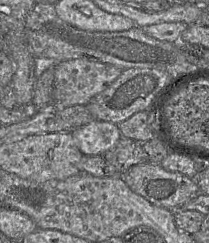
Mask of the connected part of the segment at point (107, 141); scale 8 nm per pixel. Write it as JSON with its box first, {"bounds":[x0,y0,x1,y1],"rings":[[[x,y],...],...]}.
{"bounds":[72,120,122,156],"rings":[[[92,120],[72,130],[73,137],[83,155],[103,156],[122,138],[117,124]]]}

